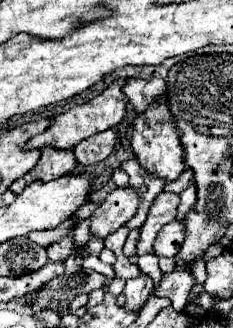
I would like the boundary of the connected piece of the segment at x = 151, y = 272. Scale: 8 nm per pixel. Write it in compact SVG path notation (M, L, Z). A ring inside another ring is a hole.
M145 254L139 257L137 265L143 273L153 280L154 289L158 287L163 275L158 264L158 257L154 254Z

